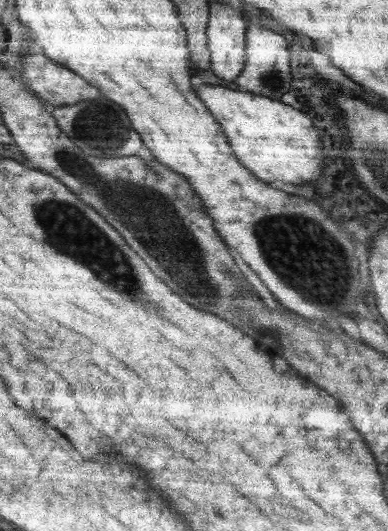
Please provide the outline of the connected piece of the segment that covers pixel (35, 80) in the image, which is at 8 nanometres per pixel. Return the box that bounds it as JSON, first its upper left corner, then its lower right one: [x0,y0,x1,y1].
[22,53,99,109]

